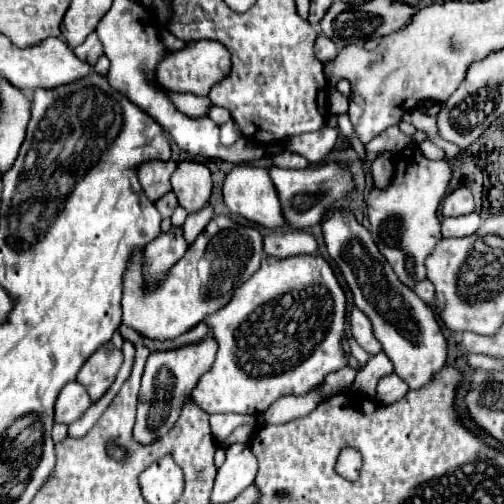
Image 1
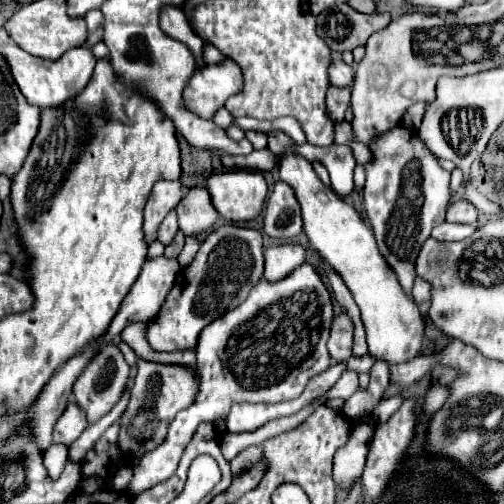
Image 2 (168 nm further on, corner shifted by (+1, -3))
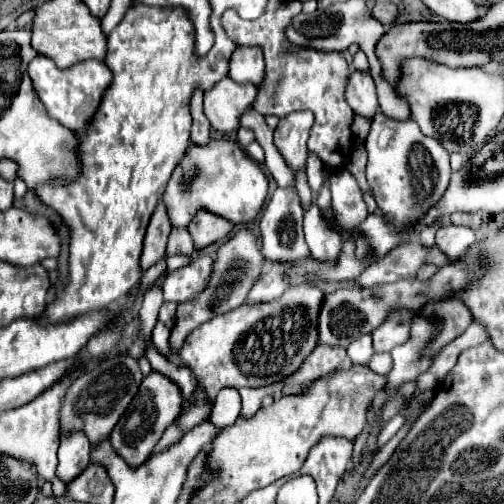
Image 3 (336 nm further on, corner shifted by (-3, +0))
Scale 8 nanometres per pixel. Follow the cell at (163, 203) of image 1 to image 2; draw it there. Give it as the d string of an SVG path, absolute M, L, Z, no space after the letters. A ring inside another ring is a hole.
M171 210L171 212L165 216L163 224L159 226L157 238L167 246L167 244L173 240L173 236L175 236L177 230L179 230L179 228L177 228L177 214L175 214L175 210Z

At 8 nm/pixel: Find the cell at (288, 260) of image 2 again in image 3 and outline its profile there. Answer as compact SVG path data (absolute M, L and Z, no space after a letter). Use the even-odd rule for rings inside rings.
M273 265L271 271L263 273L259 281L251 287L251 293L247 295L247 301L273 301L283 295L283 291L289 287L285 281L285 265Z

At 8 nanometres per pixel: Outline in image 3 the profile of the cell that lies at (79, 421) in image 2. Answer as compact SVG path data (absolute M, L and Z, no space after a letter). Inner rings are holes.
M83 431L67 433L67 437L61 439L59 447L57 479L61 479L63 483L71 483L87 469L89 463L91 463L91 445L85 433Z

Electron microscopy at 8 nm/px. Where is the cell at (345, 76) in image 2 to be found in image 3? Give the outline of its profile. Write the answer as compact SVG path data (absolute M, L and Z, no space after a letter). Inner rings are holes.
M353 71L349 85L347 85L347 103L353 109L355 115L361 115L365 119L373 119L379 103L377 103L377 93L375 93L375 83L371 75L365 71Z

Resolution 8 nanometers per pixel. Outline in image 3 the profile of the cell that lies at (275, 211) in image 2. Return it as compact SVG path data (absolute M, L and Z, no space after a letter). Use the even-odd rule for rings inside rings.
M293 187L277 189L267 203L261 223L259 223L259 235L261 235L261 253L271 263L295 263L299 259L305 259L311 255L305 237L303 237L303 209L299 205L299 197Z

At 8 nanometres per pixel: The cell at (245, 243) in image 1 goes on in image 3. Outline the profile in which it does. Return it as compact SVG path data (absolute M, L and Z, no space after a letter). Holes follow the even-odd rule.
M241 229L227 243L223 243L221 249L217 251L215 271L213 271L211 281L207 283L205 291L193 303L183 303L183 305L177 307L177 327L173 327L171 335L169 335L171 349L177 353L179 347L183 345L183 341L187 339L187 335L193 329L197 329L199 325L203 325L205 321L209 321L213 315L221 315L221 313L233 311L239 305L243 305L249 289L259 279L263 269L265 269L265 259L261 255L261 251L257 247L257 239L255 239L255 235L251 231Z

